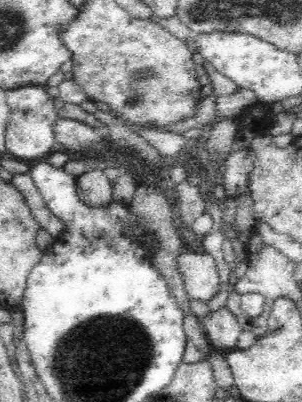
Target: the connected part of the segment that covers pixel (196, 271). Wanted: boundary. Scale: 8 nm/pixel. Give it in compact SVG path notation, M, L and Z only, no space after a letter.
M177 253L175 257L175 269L185 283L185 291L191 299L197 301L211 301L221 291L219 271L215 261L205 253Z

